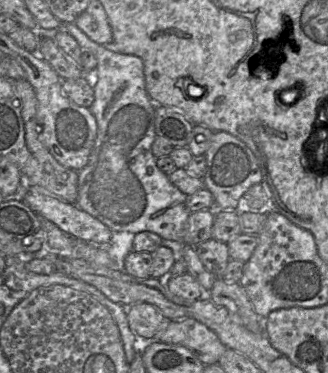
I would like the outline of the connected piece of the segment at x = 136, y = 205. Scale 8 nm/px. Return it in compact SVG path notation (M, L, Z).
M62 23L61 29L66 30L81 49L91 51L97 59L92 81L94 101L90 107L97 123L97 137L87 164L78 171L78 194L75 205L97 218L112 232L127 231L137 234L150 231L159 235L164 243L185 245L185 227L191 212L186 207L187 195L173 185L168 175L157 167L157 158L152 153L152 144L157 136L156 104L146 90L142 60L134 55L107 50L103 45L91 40L75 23Z

